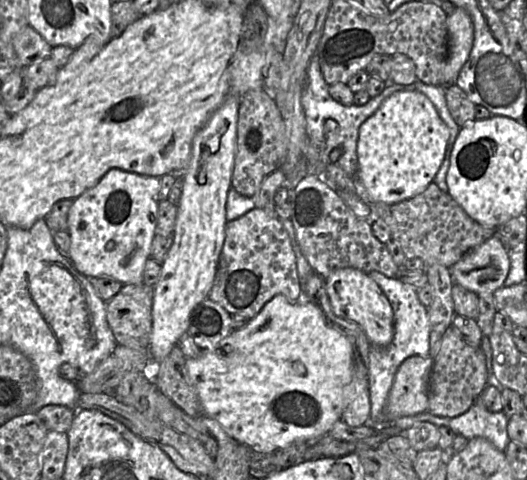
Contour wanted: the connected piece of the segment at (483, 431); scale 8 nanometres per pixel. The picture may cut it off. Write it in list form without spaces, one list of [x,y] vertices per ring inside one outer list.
[[[479,395],[472,406],[459,416],[439,417],[427,410],[417,415],[398,418],[393,424],[399,427],[402,433],[405,433],[417,423],[427,421],[437,427],[447,426],[456,435],[462,435],[468,440],[474,437],[483,437],[498,450],[505,452],[510,441],[507,433],[508,420],[509,418],[503,411],[489,411]]]

